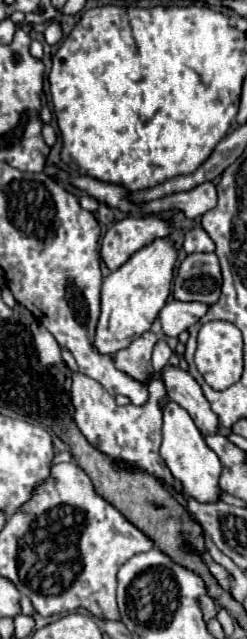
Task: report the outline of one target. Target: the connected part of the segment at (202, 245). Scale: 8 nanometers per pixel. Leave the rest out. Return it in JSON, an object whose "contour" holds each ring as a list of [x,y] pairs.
{"contour":[[[192,228],[186,232],[184,250],[188,254],[192,254],[192,252],[214,252],[214,242],[202,228]]]}

